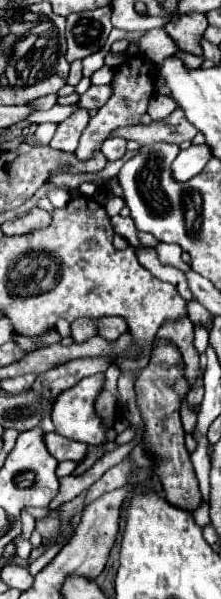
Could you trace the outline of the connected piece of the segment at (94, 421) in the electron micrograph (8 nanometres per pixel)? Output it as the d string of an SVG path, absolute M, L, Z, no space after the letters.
M97 373L97 375L81 379L77 385L73 385L73 387L65 389L61 395L57 395L55 405L53 405L53 413L51 413L55 433L69 437L73 441L87 443L87 445L103 445L105 441L115 441L117 431L113 427L107 427L105 421L95 411L95 399L103 391L103 383L105 383L105 375Z

